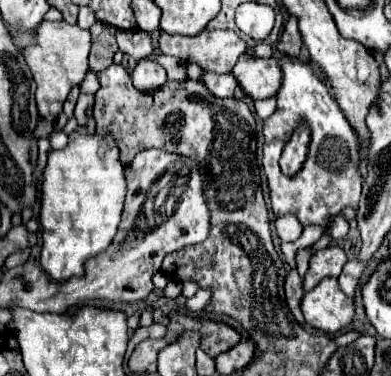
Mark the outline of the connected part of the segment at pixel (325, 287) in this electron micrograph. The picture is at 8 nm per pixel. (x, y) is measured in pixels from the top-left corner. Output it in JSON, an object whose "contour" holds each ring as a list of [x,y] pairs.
{"contour":[[[328,277],[302,297],[302,313],[310,327],[336,333],[352,321],[354,301],[342,293],[334,277]]]}

